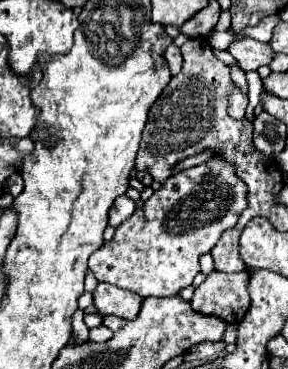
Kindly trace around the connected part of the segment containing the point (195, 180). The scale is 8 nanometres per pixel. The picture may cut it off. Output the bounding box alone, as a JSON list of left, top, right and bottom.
[89,156,247,298]

